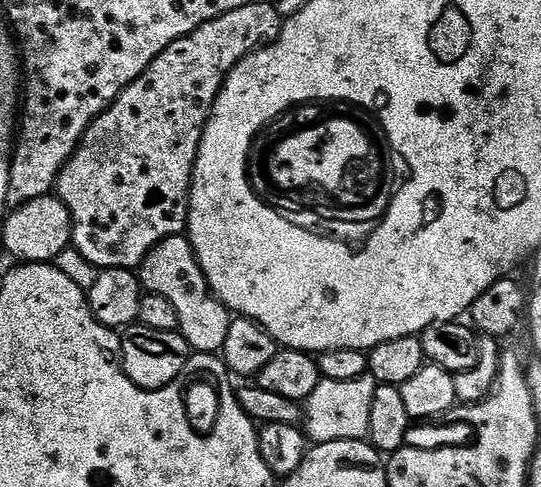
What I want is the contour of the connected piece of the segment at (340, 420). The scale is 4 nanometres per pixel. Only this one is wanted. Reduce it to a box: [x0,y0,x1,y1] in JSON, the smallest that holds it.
[302,374,377,445]

